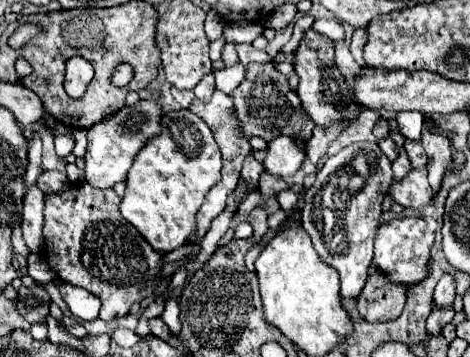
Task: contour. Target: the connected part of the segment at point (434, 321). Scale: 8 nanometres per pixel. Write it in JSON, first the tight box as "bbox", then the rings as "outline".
{"bbox":[426,306,454,334],"outline":[[[432,306],[432,312],[430,312],[430,316],[428,316],[428,320],[426,320],[426,328],[428,328],[428,332],[430,334],[440,334],[440,330],[442,330],[442,326],[444,324],[448,324],[452,318],[454,318],[454,308],[452,306],[448,306],[448,310],[436,310],[436,306]]]}

